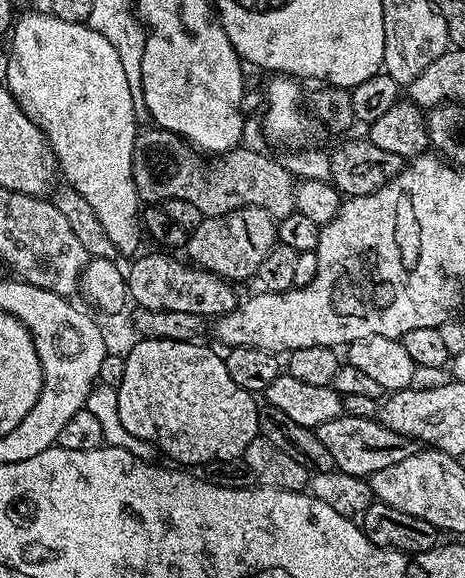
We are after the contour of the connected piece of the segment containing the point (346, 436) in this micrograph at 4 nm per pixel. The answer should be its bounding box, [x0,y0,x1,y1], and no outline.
[317,413,415,477]

